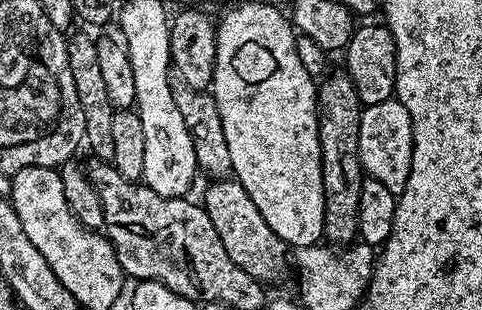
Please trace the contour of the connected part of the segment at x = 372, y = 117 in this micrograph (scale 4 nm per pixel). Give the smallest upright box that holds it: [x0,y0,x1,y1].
[358,98,413,198]

